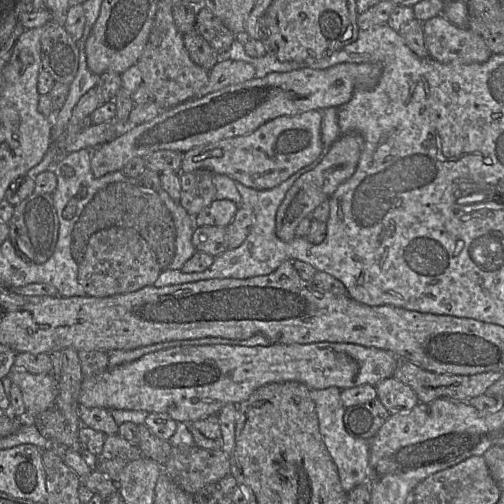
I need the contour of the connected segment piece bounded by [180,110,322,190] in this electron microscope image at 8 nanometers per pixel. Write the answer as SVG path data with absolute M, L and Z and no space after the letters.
M318 110L277 117L247 135L223 139L183 153L180 173L205 169L226 175L249 188L271 189L319 157L322 152L321 123L322 111Z

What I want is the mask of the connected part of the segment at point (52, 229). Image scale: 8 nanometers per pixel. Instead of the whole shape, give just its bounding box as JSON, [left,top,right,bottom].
[8,192,59,263]

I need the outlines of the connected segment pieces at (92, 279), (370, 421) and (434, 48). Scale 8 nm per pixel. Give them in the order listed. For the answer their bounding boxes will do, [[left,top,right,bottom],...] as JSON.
[[78,227,162,297],[344,398,390,441],[422,14,493,63]]

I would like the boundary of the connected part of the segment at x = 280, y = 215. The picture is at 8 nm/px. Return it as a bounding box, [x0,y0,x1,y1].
[276,132,364,242]

